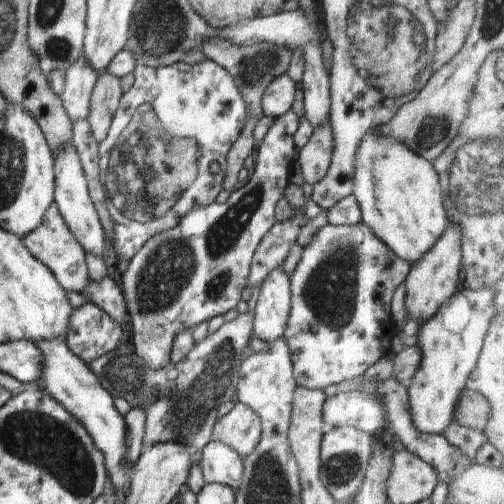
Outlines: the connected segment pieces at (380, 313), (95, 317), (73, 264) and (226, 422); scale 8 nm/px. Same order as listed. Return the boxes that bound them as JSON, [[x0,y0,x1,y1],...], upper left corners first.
[[284,222,411,389],[64,302,124,364],[22,202,91,293],[211,401,261,458]]

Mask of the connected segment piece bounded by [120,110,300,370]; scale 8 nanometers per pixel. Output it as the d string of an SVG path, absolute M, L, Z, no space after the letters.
M294 110L274 119L274 124L254 153L254 172L248 183L233 190L224 203L212 203L195 207L187 212L176 226L154 234L150 240L130 260L122 272L122 294L132 322L130 342L145 365L152 370L160 370L171 363L170 354L176 335L182 330L195 329L204 320L222 316L228 310L236 309L241 300L242 290L248 282L250 264L256 248L264 235L275 223L275 206L283 197L290 181L296 161L294 161L294 134L298 130L300 118Z

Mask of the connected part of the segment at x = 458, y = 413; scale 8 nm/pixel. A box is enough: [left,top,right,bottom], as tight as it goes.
[454,388,490,431]

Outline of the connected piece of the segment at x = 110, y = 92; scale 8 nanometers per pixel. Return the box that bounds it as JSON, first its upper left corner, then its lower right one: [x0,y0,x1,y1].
[88,72,122,144]

